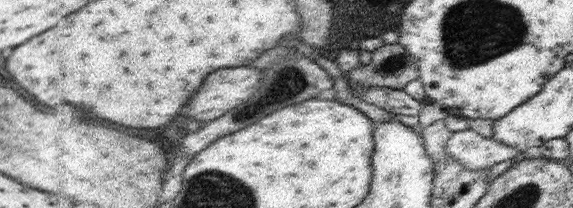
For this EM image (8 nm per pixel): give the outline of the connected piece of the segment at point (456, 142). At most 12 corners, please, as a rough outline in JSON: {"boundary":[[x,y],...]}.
{"boundary":[[474,129],[454,133],[448,156],[490,170],[518,153]]}

